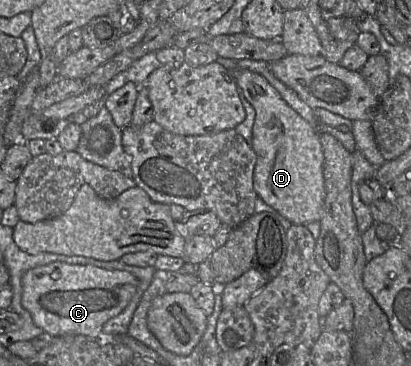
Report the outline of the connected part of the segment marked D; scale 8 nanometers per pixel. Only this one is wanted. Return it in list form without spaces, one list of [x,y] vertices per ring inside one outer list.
[[[247,69],[233,72],[238,87],[256,112],[252,148],[256,155],[253,186],[257,196],[292,224],[319,222],[325,199],[320,133],[282,99],[265,77]]]

